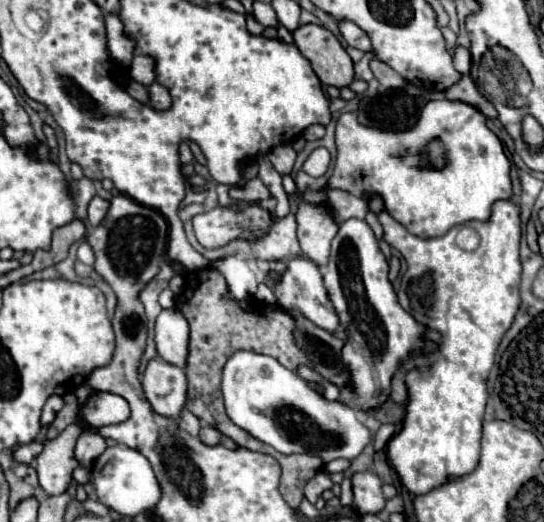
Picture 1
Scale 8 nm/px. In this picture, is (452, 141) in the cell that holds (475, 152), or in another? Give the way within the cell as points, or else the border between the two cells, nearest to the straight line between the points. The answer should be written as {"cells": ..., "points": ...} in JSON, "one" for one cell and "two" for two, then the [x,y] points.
{"cells":"one","points":[[475,148]]}

